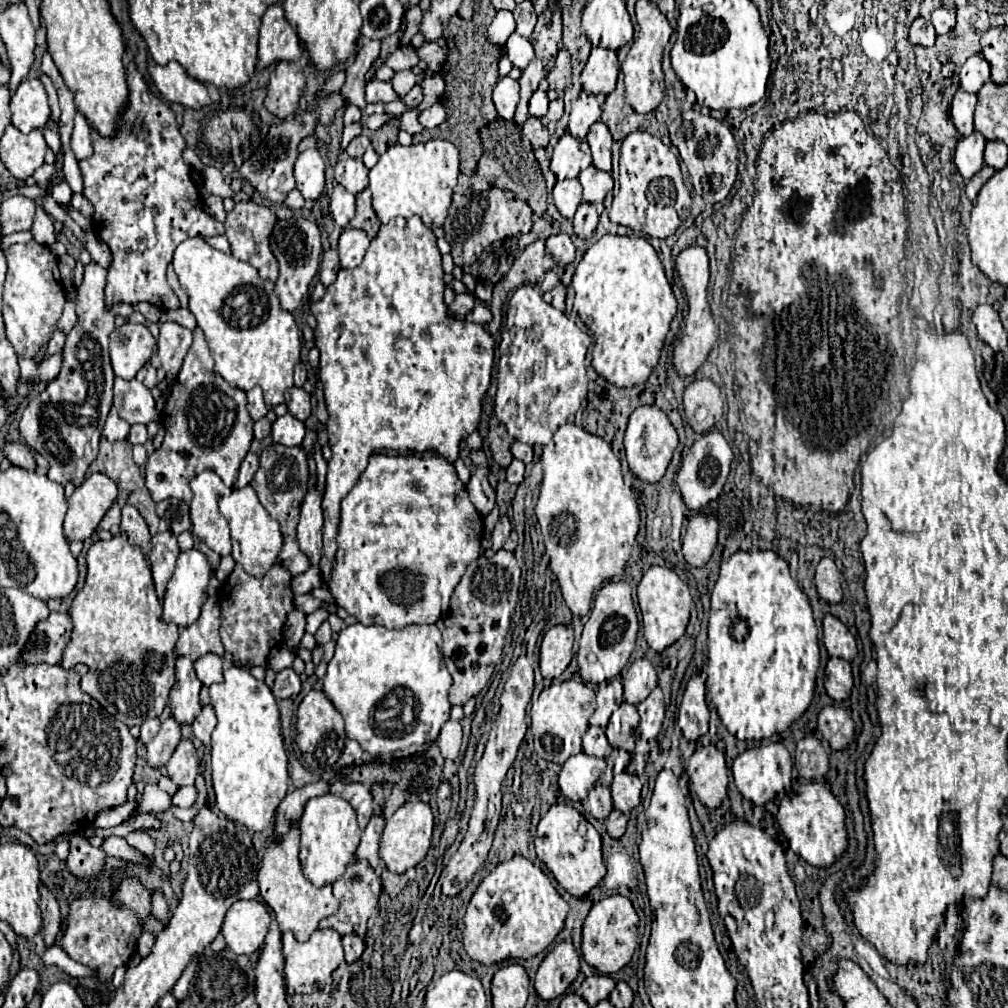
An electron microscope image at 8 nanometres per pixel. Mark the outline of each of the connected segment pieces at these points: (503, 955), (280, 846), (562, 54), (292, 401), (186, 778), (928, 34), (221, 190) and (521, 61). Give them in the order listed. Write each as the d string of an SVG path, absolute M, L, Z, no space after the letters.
M523 856L501 862L483 878L473 894L467 914L463 944L467 954L481 964L497 964L503 960L529 960L541 954L563 930L569 906L557 894L551 880Z
M297 824L291 826L291 830L285 834L281 842L275 842L271 838L263 856L263 866L259 870L259 888L261 888L261 898L275 910L279 928L283 932L293 932L299 942L305 942L305 938L309 938L317 930L319 922L335 914L339 908L339 900L331 894L331 886L317 888L301 874Z
M565 48L559 50L557 62L547 74L547 82L549 82L549 88L555 90L557 94L561 94L567 88L567 84L571 82L571 56Z
M297 386L289 388L285 392L285 404L297 420L305 422L311 416L311 394L305 392L305 388L297 388Z
M181 740L171 760L167 762L167 774L177 786L193 786L197 776L199 756L191 740Z
M917 18L911 28L909 28L909 40L913 44L919 44L919 46L933 46L935 44L935 30L933 30L933 24L925 18Z
M199 164L197 168L205 176L205 190L209 194L215 194L215 196L233 196L233 190L223 182L223 174L217 168L205 166L205 164Z
M513 32L513 34L509 36L509 40L507 40L507 44L505 44L505 52L507 52L507 58L511 60L511 64L513 64L515 68L519 68L519 70L527 68L527 64L529 64L531 58L535 56L531 42L529 42L527 38L519 36L517 32Z

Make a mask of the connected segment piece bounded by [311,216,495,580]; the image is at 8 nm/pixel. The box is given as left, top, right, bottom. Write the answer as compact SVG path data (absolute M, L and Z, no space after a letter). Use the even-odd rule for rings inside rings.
M419 216L413 218L393 218L389 224L381 226L379 234L371 240L371 246L365 252L363 262L353 268L353 270L339 270L337 280L327 288L325 296L319 302L311 304L311 312L317 318L317 328L315 328L315 344L321 352L321 364L319 364L319 380L323 382L325 388L325 402L329 410L329 420L327 420L327 434L329 434L329 446L331 446L331 460L327 462L327 484L325 484L325 494L323 494L323 514L325 514L325 526L323 526L323 558L321 558L321 572L323 578L329 580L331 576L331 566L333 566L333 554L337 550L335 536L337 536L337 522L339 522L339 504L341 498L353 488L353 482L361 476L361 472L367 466L367 460L373 452L377 450L397 450L397 452L427 452L433 450L441 454L445 460L455 462L459 456L459 444L465 440L473 430L479 426L481 418L481 400L485 392L491 386L491 372L495 364L495 338L483 330L481 324L467 322L467 320L455 320L449 316L449 308L443 300L443 266L441 266L441 254L435 244L435 234L431 228L427 228Z

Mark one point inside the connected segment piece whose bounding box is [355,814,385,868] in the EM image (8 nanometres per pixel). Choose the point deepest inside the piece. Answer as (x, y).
(368, 850)

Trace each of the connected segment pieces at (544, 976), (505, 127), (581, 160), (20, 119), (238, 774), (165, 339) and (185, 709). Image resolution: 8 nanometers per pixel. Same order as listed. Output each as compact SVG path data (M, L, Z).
M559 942L545 956L535 976L535 990L541 1000L555 1000L567 992L579 974L579 956L569 942Z
M495 118L479 132L483 142L483 156L477 162L477 168L471 176L460 174L454 193L470 196L471 192L489 190L489 186L501 186L503 190L513 190L521 200L525 200L535 216L543 216L547 210L547 188L541 174L541 168L533 156L529 138L525 138L519 124L503 118Z
M563 134L551 156L551 172L557 176L557 180L577 178L587 166L591 166L587 142L575 140L571 134Z
M27 78L21 82L17 92L11 96L13 126L21 132L31 132L43 128L51 118L51 108L47 102L45 86L39 78Z
M227 666L223 684L211 684L209 696L217 716L211 742L211 780L217 808L251 832L265 832L271 828L273 814L287 794L289 780L277 700L265 682L239 666Z
M163 322L159 324L159 358L161 358L161 366L167 374L167 382L175 382L181 362L185 358L185 354L189 352L189 346L193 342L193 334L189 328L177 324L177 322Z
M185 656L177 658L175 676L177 676L177 682L173 684L171 694L169 694L169 708L171 708L171 716L181 726L185 726L185 724L191 724L201 712L199 690L203 684L199 682L195 674L193 662Z

